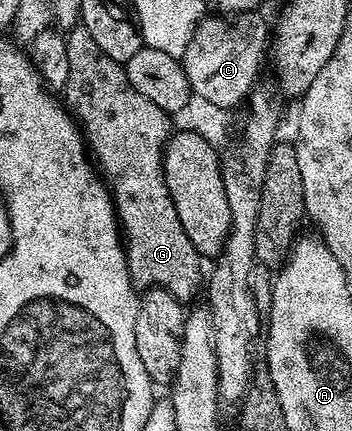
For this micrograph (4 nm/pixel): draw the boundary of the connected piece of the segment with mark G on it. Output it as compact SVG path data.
M72 29L65 39L68 50L68 79L61 89L64 98L62 101L71 117L81 127L90 157L113 195L123 253L127 255L127 275L136 287L155 287L169 292L184 304L190 303L190 298L201 290L201 256L193 248L189 236L185 236L185 228L181 228L181 220L177 220L177 210L173 208L169 190L165 188L163 180L163 147L173 130L172 119L164 110L157 108L157 104L149 104L149 100L145 100L141 92L132 88L126 69L120 63L109 60L109 56L105 56L101 48L97 48L97 43L87 30Z

